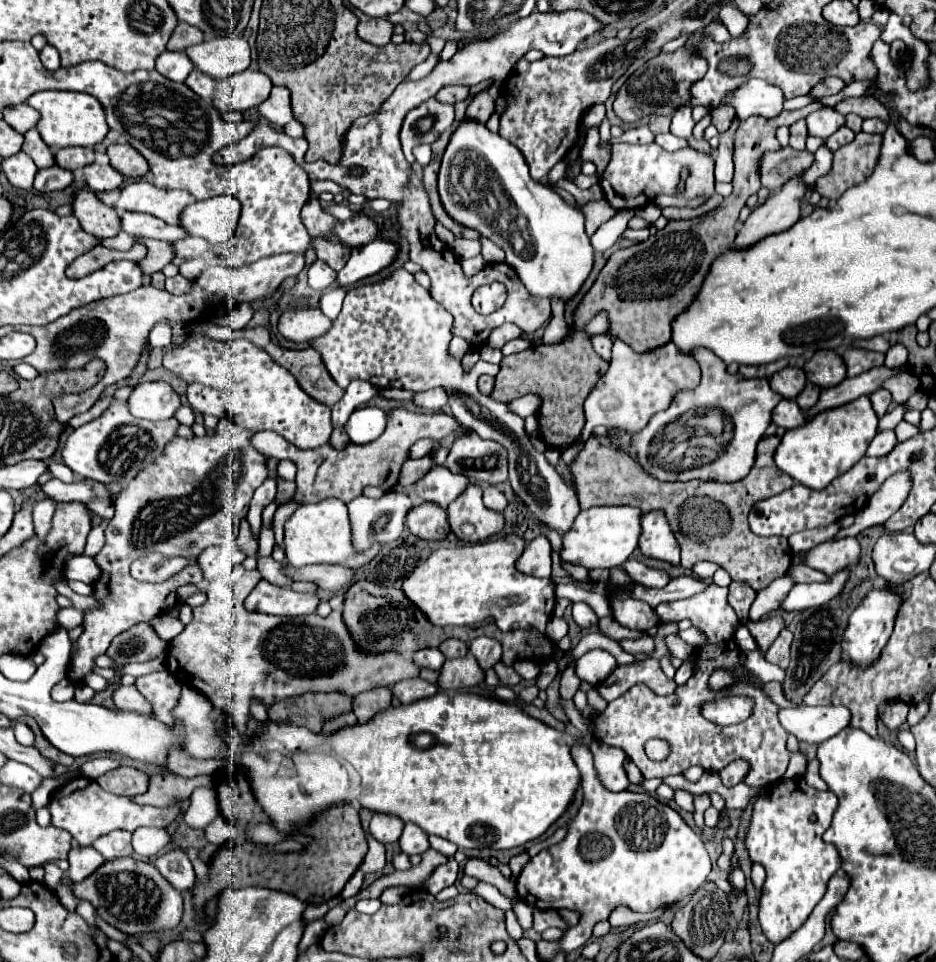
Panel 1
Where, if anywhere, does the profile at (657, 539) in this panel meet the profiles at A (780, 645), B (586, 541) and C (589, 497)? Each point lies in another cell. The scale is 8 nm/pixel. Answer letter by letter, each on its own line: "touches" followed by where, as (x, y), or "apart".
A: apart
B: touches (639, 530)
C: touches (670, 529)

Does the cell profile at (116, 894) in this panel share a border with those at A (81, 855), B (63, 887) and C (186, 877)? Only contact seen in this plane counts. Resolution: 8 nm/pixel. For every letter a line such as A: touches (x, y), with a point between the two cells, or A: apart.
A: touches (91, 873)
B: touches (74, 893)
C: touches (164, 878)

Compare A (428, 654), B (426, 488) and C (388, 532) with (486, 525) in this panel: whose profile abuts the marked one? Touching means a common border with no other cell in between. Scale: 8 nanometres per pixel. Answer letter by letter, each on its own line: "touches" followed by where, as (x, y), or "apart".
A: apart
B: touches (458, 496)
C: apart

